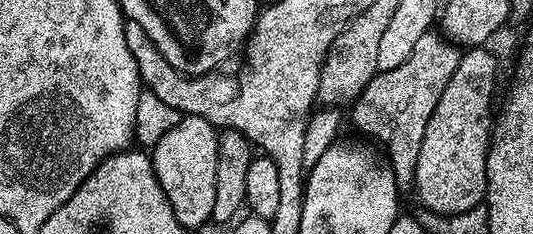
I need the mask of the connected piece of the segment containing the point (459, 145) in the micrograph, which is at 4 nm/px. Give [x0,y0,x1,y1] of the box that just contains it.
[412,47,498,217]

